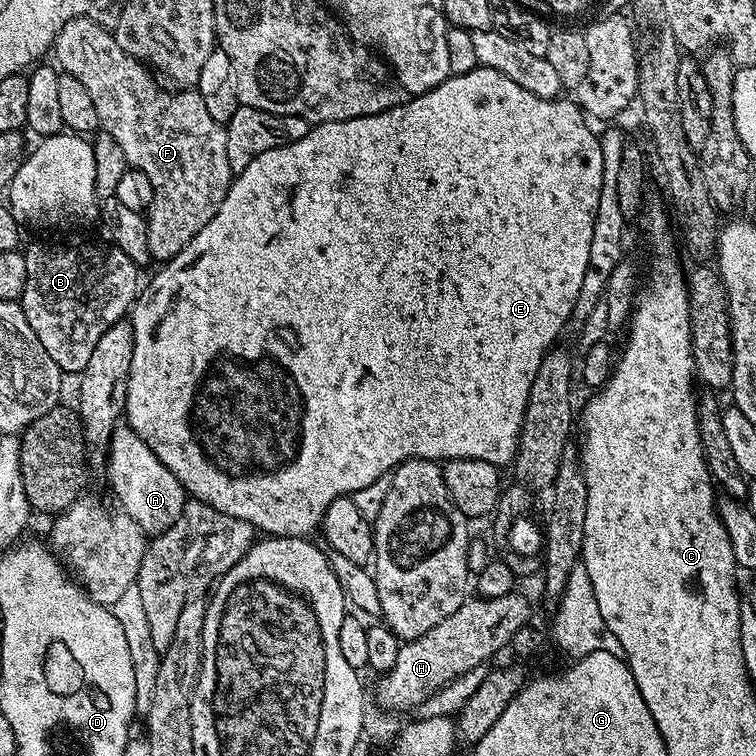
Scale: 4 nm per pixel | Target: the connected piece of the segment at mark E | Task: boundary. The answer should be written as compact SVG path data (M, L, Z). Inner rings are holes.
M478 66L478 67L476 67L476 68L475 68L475 69L474 69L474 70L470 70L470 71L469 71L469 72L467 72L467 73L466 73L466 74L458 74L458 75L457 75L457 76L453 76L453 75L449 75L449 77L448 77L448 79L447 79L447 80L444 80L444 81L442 81L442 83L441 83L441 84L439 84L439 86L438 86L438 87L437 87L437 88L431 88L431 89L430 89L430 91L428 91L428 92L421 92L421 93L419 93L419 95L417 95L417 96L416 96L416 97L415 97L415 98L412 98L412 99L409 99L409 100L408 100L408 101L407 101L407 103L403 103L403 104L399 104L399 106L397 106L397 108L391 108L391 109L390 109L390 110L386 110L386 111L385 111L385 112L379 112L379 113L378 113L378 114L374 114L374 115L373 115L373 116L359 116L359 117L358 117L358 118L350 118L350 119L349 119L349 120L335 120L335 121L334 121L334 122L326 122L326 123L325 123L325 124L314 124L314 125L311 125L311 127L309 127L309 129L308 129L308 133L307 133L307 134L306 134L306 138L298 138L298 142L290 142L290 143L289 143L289 144L287 144L287 145L286 145L286 146L278 146L278 147L277 147L277 148L275 148L275 149L274 149L274 150L266 150L266 154L258 154L258 158L256 158L256 159L255 159L255 160L254 160L254 162L252 162L252 163L251 163L251 164L250 164L250 166L246 166L246 170L242 170L242 171L241 171L241 172L239 172L239 173L238 173L238 175L237 175L237 176L236 176L236 177L235 177L235 179L233 179L233 181L232 181L232 185L230 185L230 186L229 186L229 187L228 187L228 194L227 194L227 196L226 196L226 198L225 198L225 199L224 199L224 201L223 201L223 202L222 202L222 206L218 206L218 214L216 214L216 215L215 215L215 216L214 216L214 218L212 218L212 219L211 219L211 220L210 220L210 222L206 222L206 226L202 226L202 230L198 230L198 234L194 234L194 238L190 238L190 242L186 242L186 246L182 246L182 250L181 250L181 251L180 251L180 252L179 252L179 254L177 254L177 256L174 256L174 257L172 257L172 259L171 259L171 260L169 260L169 261L167 261L167 263L165 263L165 264L164 264L164 265L163 265L163 267L161 267L161 268L164 268L164 269L162 269L162 270L161 270L161 272L160 272L160 274L159 274L159 275L158 275L158 276L156 276L156 277L154 277L154 278L153 278L153 280L152 280L152 281L150 281L150 282L149 282L149 284L148 284L148 289L146 289L146 290L145 290L145 292L144 292L144 289L143 289L143 291L141 291L141 292L140 292L140 293L139 293L139 296L138 296L138 299L137 299L137 301L136 301L136 303L135 303L135 305L134 305L134 307L133 307L133 308L132 308L132 309L131 309L131 312L130 312L130 323L131 323L131 325L132 325L132 329L133 329L133 330L134 330L134 358L130 358L130 378L129 378L129 379L128 379L128 393L127 393L127 394L126 394L126 402L125 402L125 403L124 403L124 412L125 412L125 413L126 413L126 418L127 418L127 416L128 416L128 420L126 420L126 422L127 422L127 425L128 425L128 426L129 426L129 427L131 427L131 428L133 428L133 429L135 429L135 431L136 431L136 432L137 432L137 434L138 434L138 435L140 435L140 437L141 437L141 438L142 438L142 440L143 440L143 441L144 441L144 442L146 442L146 443L147 443L147 444L151 444L151 445L152 445L152 449L153 449L153 450L154 450L154 454L155 454L155 455L156 455L156 456L157 456L157 457L158 457L158 459L160 459L160 461L161 461L161 462L162 462L162 464L163 464L163 465L164 465L164 466L166 466L166 470L170 470L170 471L171 471L171 472L173 472L173 474L175 474L175 475L176 475L176 477L177 477L177 478L178 478L178 482L179 482L179 483L180 483L180 485L182 485L182 487L184 487L184 491L185 491L185 493L187 493L187 495L188 495L188 496L189 496L189 497L192 497L192 496L194 496L194 497L192 497L192 498L193 498L193 499L194 499L194 500L195 500L195 501L198 501L198 502L199 502L199 503L201 503L201 504L209 504L209 505L210 505L210 506L214 506L214 510L222 510L222 514L230 514L230 518L238 518L238 519L239 519L239 520L241 520L241 521L242 521L242 522L250 522L250 523L251 523L251 524L253 524L253 526L255 526L255 527L256 527L256 529L258 529L258 530L259 530L259 531L260 531L260 532L261 532L261 533L264 533L264 534L271 534L271 535L272 535L272 536L300 536L300 535L301 535L301 534L304 534L304 533L307 533L307 532L304 532L304 531L306 531L306 530L307 530L307 529L308 529L308 528L309 528L309 527L310 527L310 526L311 526L311 525L312 525L312 524L313 524L313 523L314 523L314 522L315 522L315 521L316 521L316 523L317 523L317 522L318 522L318 521L319 521L319 520L320 520L320 519L321 519L321 516L322 516L322 515L323 515L323 512L324 512L324 511L325 511L325 509L327 509L327 508L328 508L328 506L329 506L329 504L330 504L330 502L334 502L334 501L335 501L335 500L336 500L336 498L337 498L337 496L351 496L351 495L352 495L352 493L353 493L353 492L357 492L357 491L358 491L358 490L362 490L362 486L370 486L370 482L374 482L374 481L375 481L375 480L377 480L377 479L378 479L378 478L382 478L382 477L383 477L383 476L388 476L388 475L389 475L389 473L391 473L391 472L392 472L392 471L393 471L393 469L395 469L395 468L396 468L396 467L397 467L397 465L399 465L399 464L401 464L401 463L402 463L402 462L403 462L403 460L409 460L409 459L410 459L410 458L411 458L411 457L417 457L417 458L420 458L420 459L426 459L426 460L435 460L435 461L437 461L437 462L443 462L443 461L445 461L445 460L457 460L457 459L458 459L458 458L474 458L474 459L475 459L475 460L485 460L485 461L486 461L486 462L490 462L490 463L491 463L491 464L495 464L495 465L497 465L497 466L505 466L505 465L504 465L504 464L508 464L508 465L511 465L511 464L512 464L512 463L513 463L513 461L515 461L515 459L516 459L516 446L517 446L517 444L519 444L519 443L520 443L520 427L521 427L521 426L522 426L522 422L523 422L523 421L524 421L524 415L525 415L525 414L526 414L526 408L527 408L527 400L528 400L528 399L529 399L529 398L530 398L530 388L531 388L531 386L532 386L532 385L533 385L533 383L534 383L534 378L535 378L535 375L536 375L536 374L538 374L538 368L539 368L539 363L540 363L540 362L542 362L542 360L543 360L543 356L544 356L544 355L546 355L546 353L547 353L547 352L548 352L548 350L549 350L549 349L550 349L550 348L552 348L552 347L553 347L553 345L555 345L555 344L556 344L556 343L557 343L557 341L559 341L559 340L560 340L560 339L558 339L558 338L559 338L559 336L560 336L560 331L562 331L562 330L563 330L563 328L564 328L564 323L566 323L566 322L567 322L567 320L568 320L568 319L570 319L570 318L571 318L571 316L572 316L572 311L574 311L574 310L575 310L575 311L577 311L577 308L578 308L578 301L579 301L579 298L580 298L580 291L581 291L581 290L582 290L582 278L586 278L586 266L587 266L587 265L588 265L588 263L589 263L589 262L590 262L590 237L591 237L591 236L593 236L593 235L594 235L594 218L595 218L595 217L596 217L596 215L597 215L597 214L598 214L598 202L599 202L599 201L600 201L600 199L601 199L601 198L602 198L602 190L603 190L603 189L604 189L604 151L603 151L603 150L602 150L602 146L601 146L601 145L600 145L600 137L599 137L599 135L597 135L597 133L596 133L596 132L595 132L595 131L594 131L594 132L593 132L593 133L592 133L592 128L591 128L591 126L590 126L590 125L592 125L592 124L591 124L591 123L590 123L590 120L589 120L589 117L588 117L588 116L587 116L587 115L586 115L586 113L585 113L585 111L584 111L584 109L582 109L582 107L581 107L581 106L580 106L580 104L578 104L578 103L577 103L577 101L576 101L576 100L575 100L575 99L572 99L572 98L570 98L570 100L564 100L564 99L565 99L565 98L553 98L553 99L550 99L550 100L547 100L547 99L546 99L546 98L542 98L542 97L541 97L541 96L539 96L539 95L538 95L538 94L530 94L530 90L526 90L526 89L525 89L525 88L523 88L523 87L522 87L522 86L518 86L518 82L514 82L514 78L506 78L506 74L502 74L502 73L501 73L501 72L499 72L499 71L498 71L498 70L490 70L490 69L489 69L489 68L486 68L486 67L483 67L483 66Z

